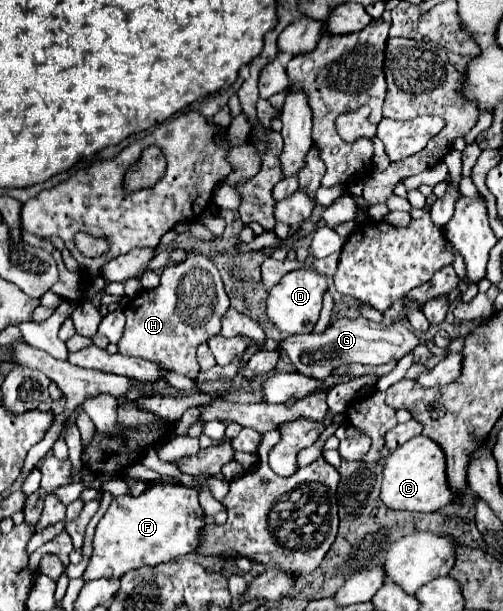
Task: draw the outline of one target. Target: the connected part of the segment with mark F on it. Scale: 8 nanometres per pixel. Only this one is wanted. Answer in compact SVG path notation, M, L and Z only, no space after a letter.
M151 484L151 488L147 488L139 496L119 495L111 502L105 516L99 520L93 540L91 562L83 578L85 582L95 578L121 578L129 570L141 566L157 566L161 562L175 560L197 548L197 532L201 526L203 526L203 510L199 506L199 492L183 484Z

